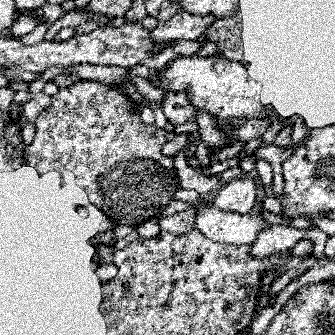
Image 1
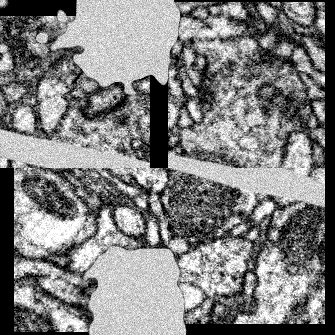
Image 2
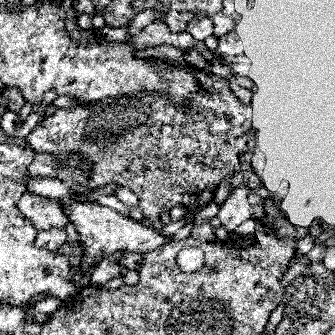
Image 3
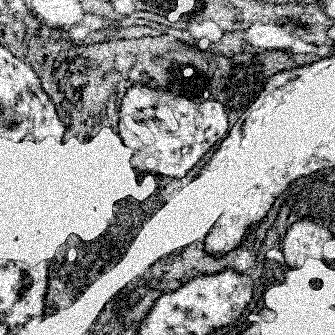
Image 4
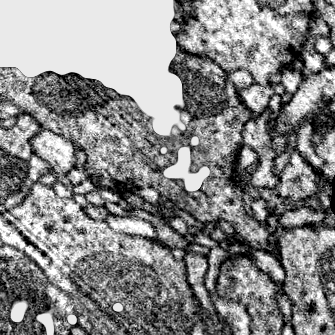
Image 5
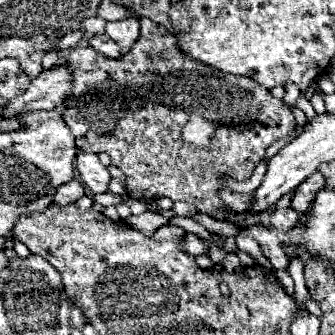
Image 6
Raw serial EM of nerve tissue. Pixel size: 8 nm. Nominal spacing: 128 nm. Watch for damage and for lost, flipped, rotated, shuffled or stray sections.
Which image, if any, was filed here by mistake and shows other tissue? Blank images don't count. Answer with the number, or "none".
4

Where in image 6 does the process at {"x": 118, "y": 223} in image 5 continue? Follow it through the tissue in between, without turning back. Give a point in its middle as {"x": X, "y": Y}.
{"x": 194, "y": 245}

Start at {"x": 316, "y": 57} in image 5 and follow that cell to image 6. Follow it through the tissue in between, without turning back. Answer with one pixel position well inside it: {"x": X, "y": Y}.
{"x": 333, "y": 103}

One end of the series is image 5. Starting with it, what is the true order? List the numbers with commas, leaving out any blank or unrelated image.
5, 6, 3, 1, 2

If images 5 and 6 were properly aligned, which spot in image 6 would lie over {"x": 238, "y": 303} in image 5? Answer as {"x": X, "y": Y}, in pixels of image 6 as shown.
{"x": 258, "y": 320}

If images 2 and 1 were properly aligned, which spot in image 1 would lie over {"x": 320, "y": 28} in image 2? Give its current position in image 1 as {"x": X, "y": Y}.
{"x": 15, "y": 38}

